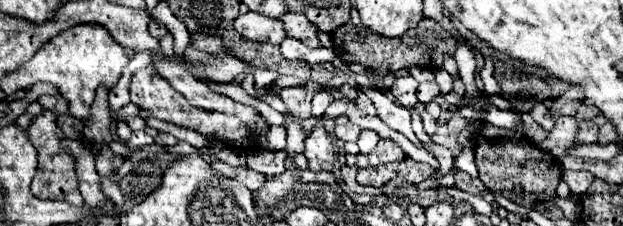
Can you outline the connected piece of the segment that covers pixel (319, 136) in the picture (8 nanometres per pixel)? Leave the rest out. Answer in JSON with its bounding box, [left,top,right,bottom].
[306,119,336,171]

